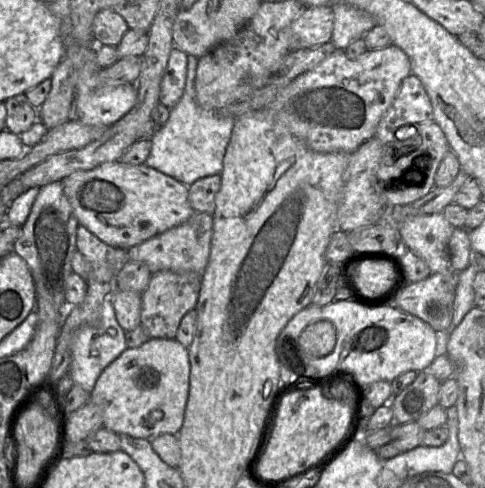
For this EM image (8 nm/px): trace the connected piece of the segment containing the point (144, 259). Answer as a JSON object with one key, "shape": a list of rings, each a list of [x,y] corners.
{"shape":[[[204,212],[194,213],[181,225],[128,249],[128,261],[144,263],[152,275],[167,270],[193,272],[202,276],[210,257],[212,233],[213,216]]]}

